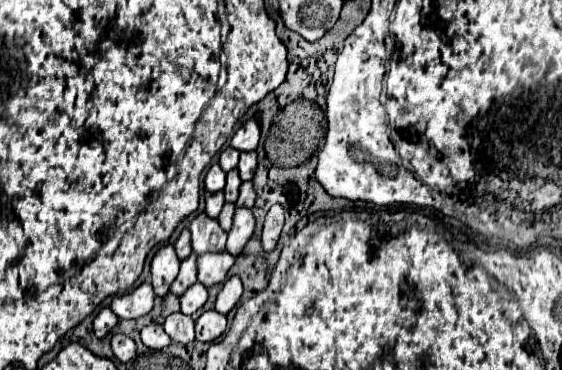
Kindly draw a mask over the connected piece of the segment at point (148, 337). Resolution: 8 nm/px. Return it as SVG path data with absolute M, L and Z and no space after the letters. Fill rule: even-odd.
M149 324L141 330L141 340L145 346L153 348L153 350L161 350L165 346L169 346L169 336L165 334L165 330L161 330L161 324Z

